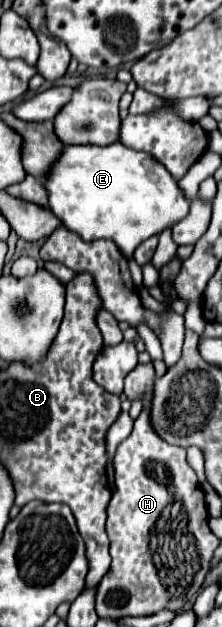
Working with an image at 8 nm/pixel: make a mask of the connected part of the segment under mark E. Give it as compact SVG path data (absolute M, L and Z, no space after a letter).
M122 143L108 147L68 145L46 177L50 209L84 241L112 239L130 259L134 249L162 229L172 229L190 211L190 199L154 157Z

